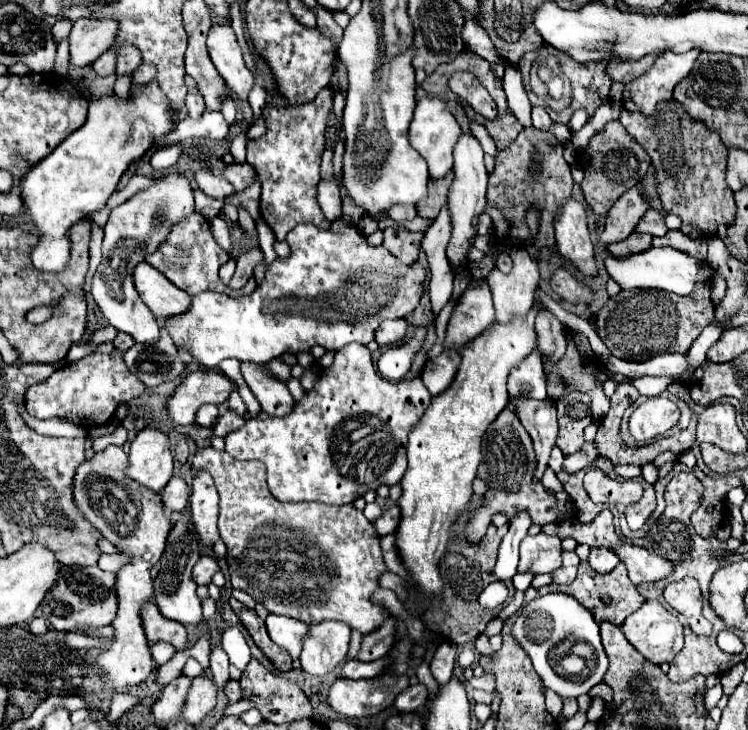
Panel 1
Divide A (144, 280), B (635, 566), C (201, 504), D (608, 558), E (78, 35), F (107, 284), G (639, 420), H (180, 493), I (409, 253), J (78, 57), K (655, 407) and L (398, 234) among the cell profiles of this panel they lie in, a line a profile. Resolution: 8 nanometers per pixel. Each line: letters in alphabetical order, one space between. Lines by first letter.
A
B
C
D
E J
F
G K
H
I L

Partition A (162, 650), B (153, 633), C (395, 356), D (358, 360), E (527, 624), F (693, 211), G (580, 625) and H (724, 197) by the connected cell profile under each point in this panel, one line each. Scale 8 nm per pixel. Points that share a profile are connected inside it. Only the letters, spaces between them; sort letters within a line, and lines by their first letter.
A
B
C
D
E G
F H

